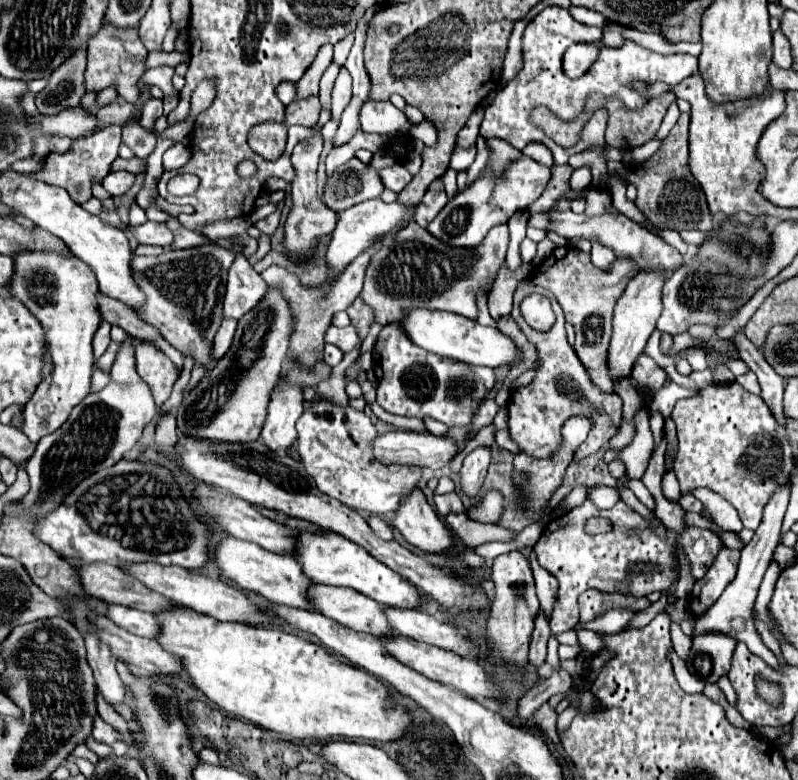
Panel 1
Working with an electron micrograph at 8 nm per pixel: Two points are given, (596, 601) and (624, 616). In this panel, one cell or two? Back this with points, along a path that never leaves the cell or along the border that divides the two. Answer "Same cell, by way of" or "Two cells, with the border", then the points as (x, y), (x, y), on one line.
Two cells, with the border (580, 621), (585, 623), (596, 620), (597, 618), (600, 618), (602, 615), (605, 615), (607, 612), (610, 612), (614, 609), (629, 609), (637, 613)

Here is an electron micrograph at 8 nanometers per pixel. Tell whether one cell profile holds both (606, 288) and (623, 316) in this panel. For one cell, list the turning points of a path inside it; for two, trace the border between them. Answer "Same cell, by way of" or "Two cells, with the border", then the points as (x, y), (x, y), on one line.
Two cells, with the border (614, 381), (608, 377), (608, 369), (606, 369), (608, 343), (611, 341), (612, 336), (613, 312), (617, 300), (621, 298), (629, 282), (639, 272)

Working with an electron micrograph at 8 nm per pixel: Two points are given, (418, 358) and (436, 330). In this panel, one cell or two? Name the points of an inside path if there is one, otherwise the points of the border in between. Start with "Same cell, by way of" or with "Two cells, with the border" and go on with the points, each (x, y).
Two cells, with the border (400, 321), (407, 334), (411, 337), (411, 340), (417, 346), (433, 352), (433, 354), (452, 358), (459, 362), (494, 369)

